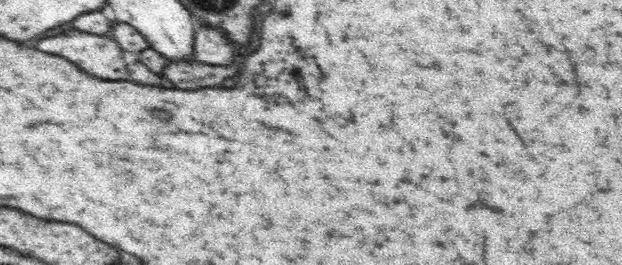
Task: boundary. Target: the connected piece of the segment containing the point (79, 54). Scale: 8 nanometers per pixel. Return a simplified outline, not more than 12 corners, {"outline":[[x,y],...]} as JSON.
{"outline":[[66,31],[38,49],[106,81],[130,81],[111,36]]}

